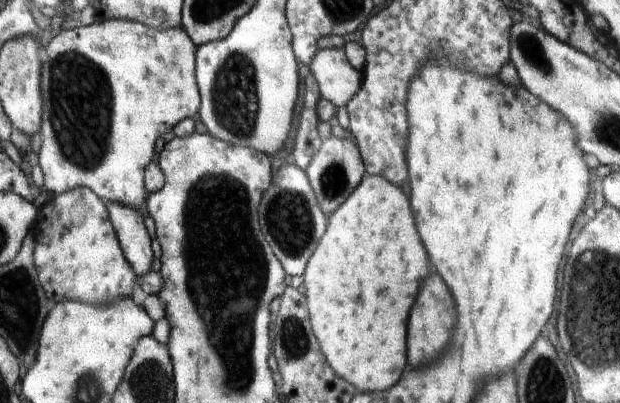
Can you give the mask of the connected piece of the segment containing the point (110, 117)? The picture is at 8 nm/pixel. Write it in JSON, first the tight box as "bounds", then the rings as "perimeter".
{"bounds":[33,19,200,210],"perimeter":[[[105,19],[97,20],[92,25],[63,29],[59,35],[55,35],[49,45],[43,51],[43,65],[41,65],[41,97],[42,97],[42,121],[41,121],[41,148],[39,153],[33,156],[34,161],[41,168],[44,175],[45,188],[51,196],[61,195],[71,191],[75,187],[91,189],[97,197],[111,203],[121,203],[131,209],[143,210],[148,191],[144,182],[144,171],[148,163],[153,161],[159,145],[161,135],[166,130],[171,130],[176,123],[183,119],[192,119],[200,108],[200,93],[195,77],[196,51],[198,46],[187,35],[185,29],[167,27],[165,29],[147,27],[139,21],[131,19]]]}

